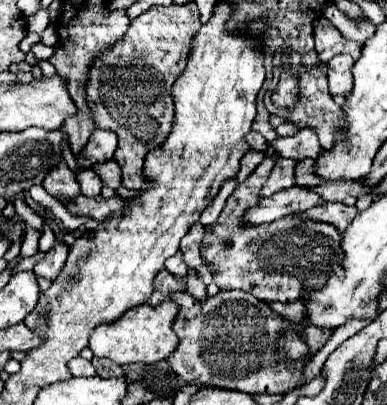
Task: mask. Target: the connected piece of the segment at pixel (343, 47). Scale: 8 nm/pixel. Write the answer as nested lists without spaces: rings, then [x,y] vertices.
[[[319,18],[315,20],[315,50],[319,60],[329,62],[333,56],[337,54],[351,54],[355,60],[361,56],[361,42],[353,42],[341,36],[341,32],[327,20],[327,18]]]

